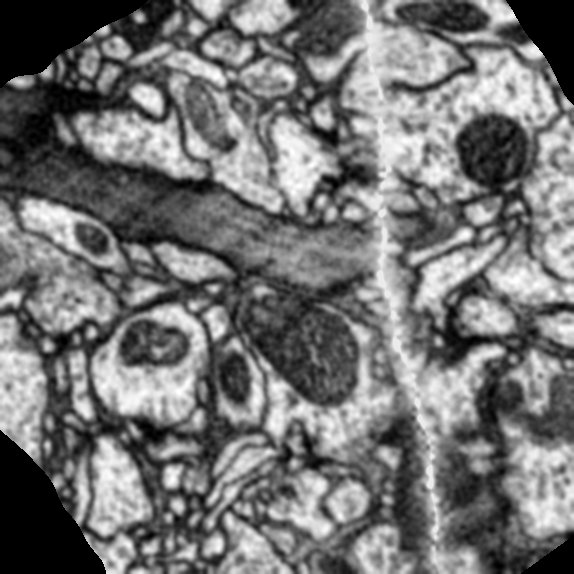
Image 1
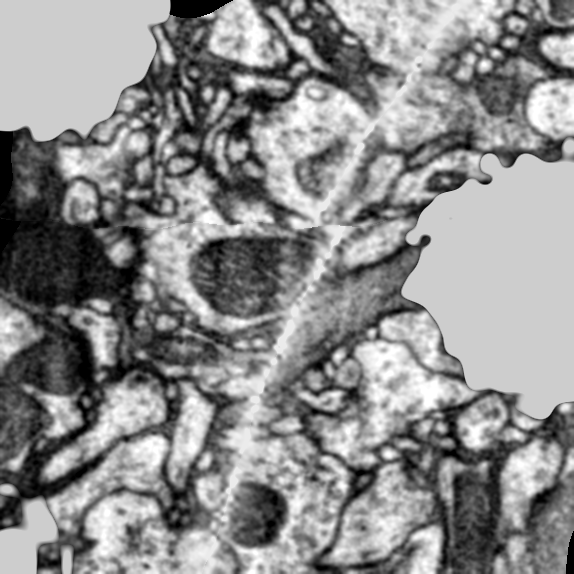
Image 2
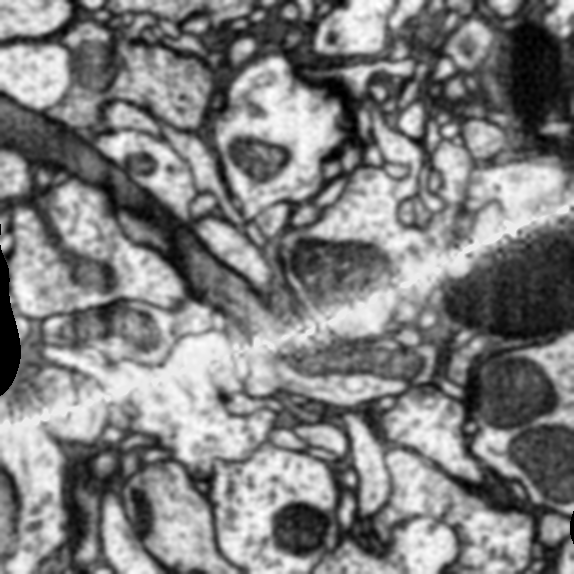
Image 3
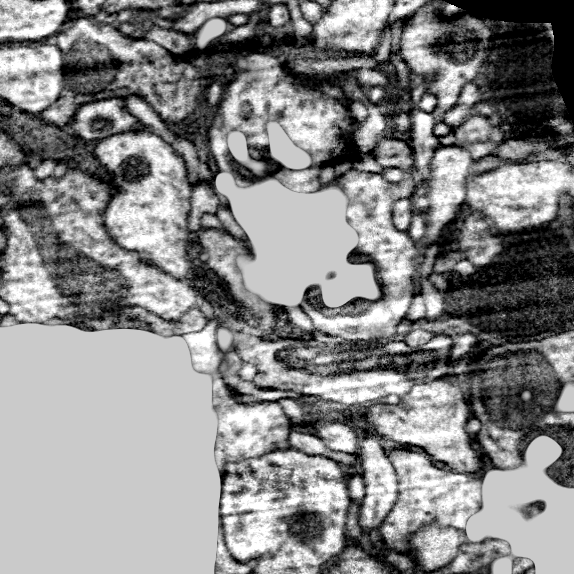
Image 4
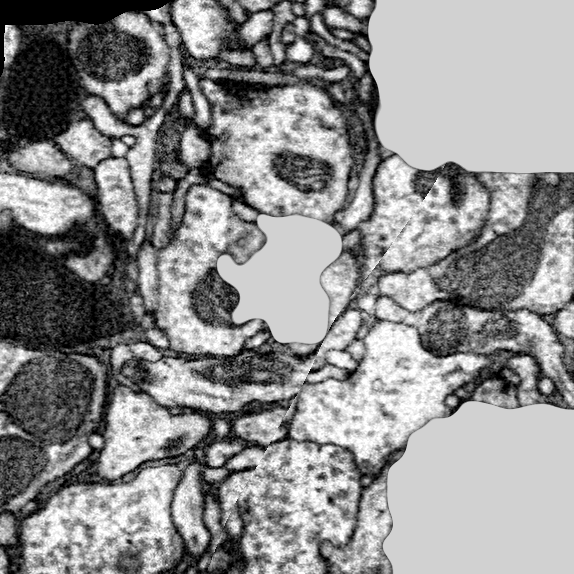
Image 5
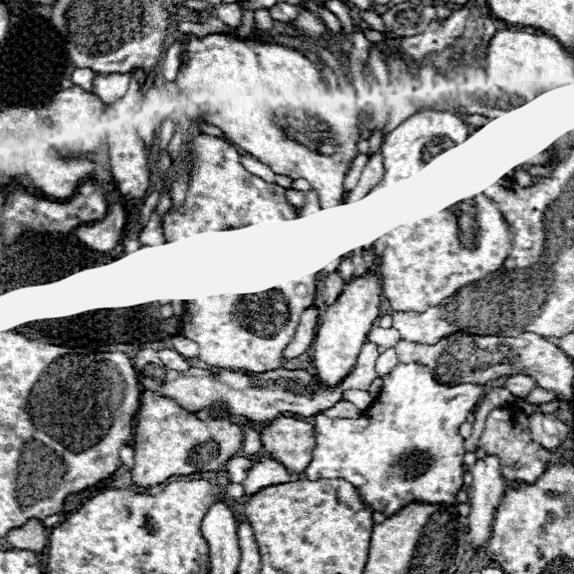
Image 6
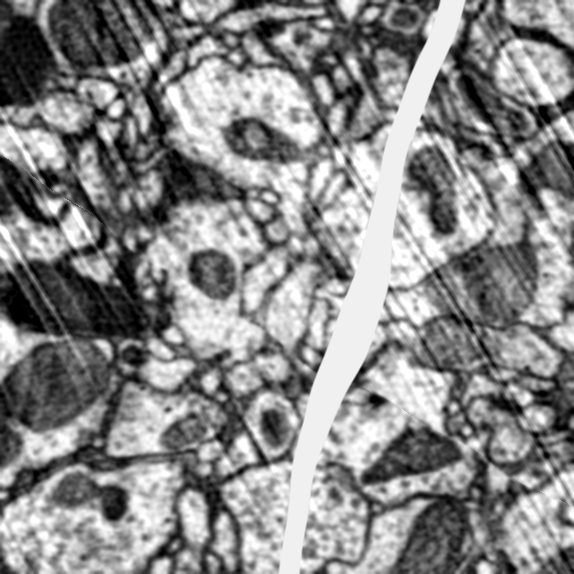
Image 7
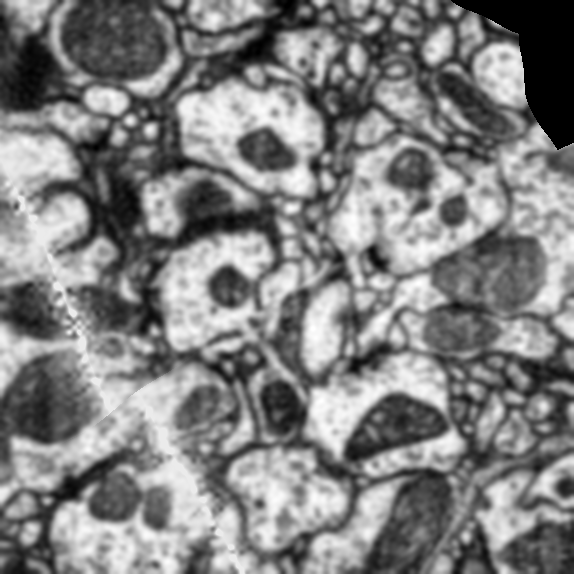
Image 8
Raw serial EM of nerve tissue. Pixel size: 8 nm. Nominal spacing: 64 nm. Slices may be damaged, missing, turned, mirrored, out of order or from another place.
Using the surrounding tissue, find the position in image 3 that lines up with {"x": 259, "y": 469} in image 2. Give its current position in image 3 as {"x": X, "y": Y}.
{"x": 296, "y": 484}

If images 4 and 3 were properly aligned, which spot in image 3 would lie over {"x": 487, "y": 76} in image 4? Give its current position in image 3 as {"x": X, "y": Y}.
{"x": 494, "y": 74}

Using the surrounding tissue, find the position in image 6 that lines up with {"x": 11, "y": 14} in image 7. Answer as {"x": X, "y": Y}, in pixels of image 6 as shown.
{"x": 24, "y": 14}

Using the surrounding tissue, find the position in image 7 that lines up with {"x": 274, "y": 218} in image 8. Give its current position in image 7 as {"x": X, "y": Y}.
{"x": 257, "y": 206}

